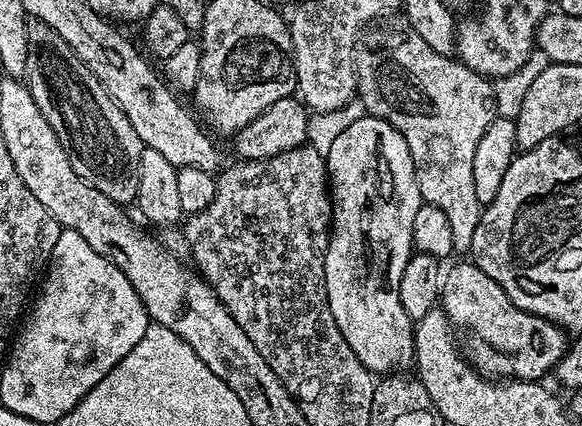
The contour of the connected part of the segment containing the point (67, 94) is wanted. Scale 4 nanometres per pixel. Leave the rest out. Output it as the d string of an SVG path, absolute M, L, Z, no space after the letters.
M32 20L28 26L28 53L23 77L34 102L38 102L38 110L42 110L42 118L46 118L50 126L54 126L54 134L58 134L58 142L62 142L70 158L70 166L74 166L74 170L78 170L78 174L86 178L90 186L102 190L102 194L106 194L106 198L110 198L115 204L135 205L138 194L138 162L142 162L142 150L145 148L142 138L138 138L137 131L130 126L130 118L122 114L102 82L98 82L94 74L90 74L82 58L78 58L78 54L74 54L74 50L66 46L66 41L54 34L54 30L50 30L50 26L46 26L41 20Z

